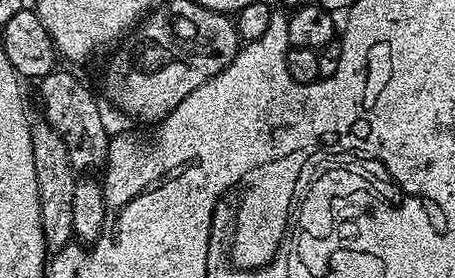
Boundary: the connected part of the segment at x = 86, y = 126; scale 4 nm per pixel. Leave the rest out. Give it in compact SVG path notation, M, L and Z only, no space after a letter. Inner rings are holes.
M56 68L47 74L38 86L39 102L43 105L42 117L65 140L76 171L98 171L107 161L109 133L107 134L107 126L103 123L103 114L86 84L77 75Z

